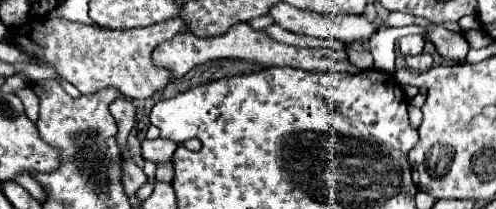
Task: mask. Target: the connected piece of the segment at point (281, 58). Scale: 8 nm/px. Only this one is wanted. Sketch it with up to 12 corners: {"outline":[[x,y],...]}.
{"outline":[[236,23],[200,39],[174,35],[152,63],[184,77],[212,59],[356,73],[344,51],[278,43]]}

